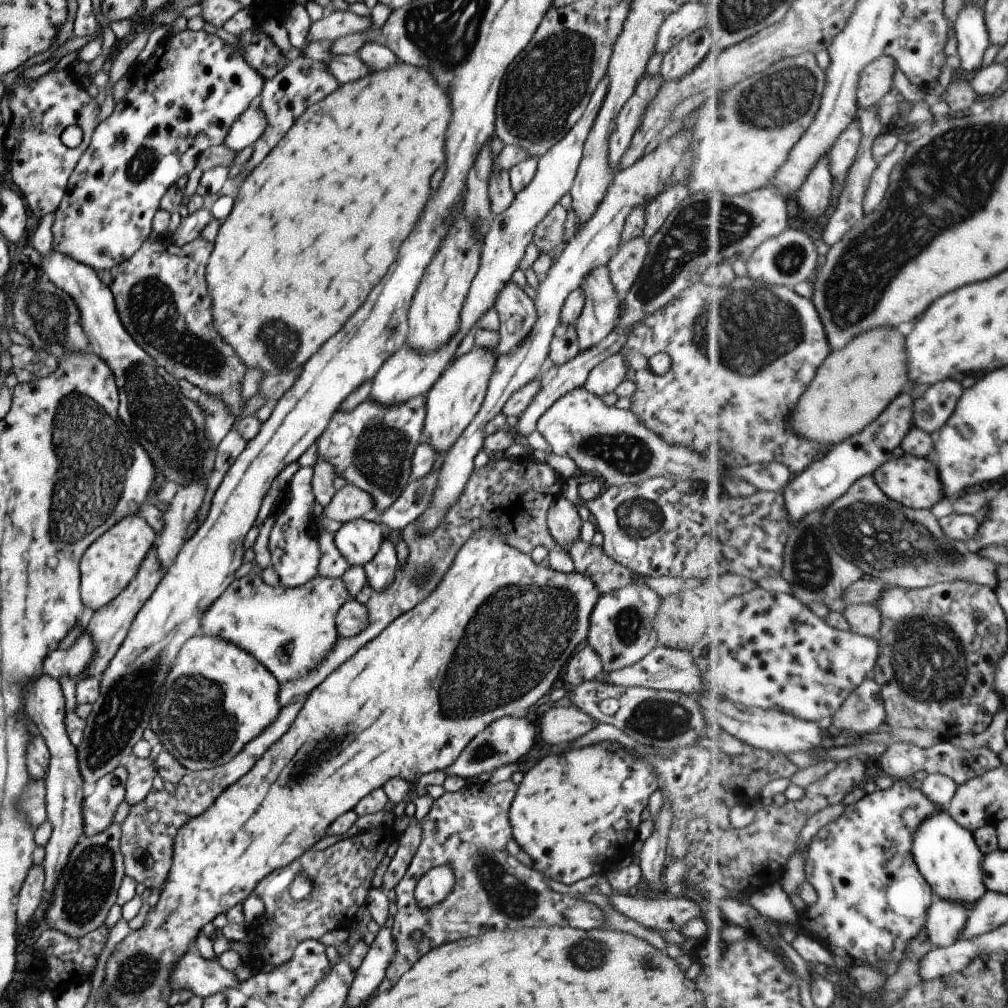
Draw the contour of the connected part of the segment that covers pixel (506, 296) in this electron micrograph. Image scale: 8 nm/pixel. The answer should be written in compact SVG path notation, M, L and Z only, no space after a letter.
M510 282L502 288L500 296L494 304L500 319L499 343L496 352L498 354L512 354L532 332L538 312L532 298L524 292L524 289Z

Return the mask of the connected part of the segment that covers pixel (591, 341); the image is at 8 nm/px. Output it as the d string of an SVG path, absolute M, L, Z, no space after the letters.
M608 264L594 268L580 284L584 308L578 317L576 332L580 351L600 344L614 330L621 314L623 297L614 290Z

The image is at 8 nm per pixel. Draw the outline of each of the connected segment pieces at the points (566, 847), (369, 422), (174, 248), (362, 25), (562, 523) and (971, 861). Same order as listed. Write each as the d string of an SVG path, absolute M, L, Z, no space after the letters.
M598 742L598 744L587 745L574 750L561 752L560 754L552 752L544 756L530 770L525 772L524 779L518 785L518 792L516 792L516 796L514 796L514 800L512 800L508 810L508 820L510 821L510 826L512 826L512 838L532 858L533 869L536 872L541 872L546 878L550 878L550 880L556 880L556 882L562 882L562 884L574 884L574 882L584 880L588 876L597 874L606 875L616 868L618 864L624 862L626 857L633 856L632 846L634 846L637 840L642 838L638 827L641 824L642 812L648 806L650 796L658 788L657 775L654 774L652 766L646 760L636 758L632 754L632 750L628 750L617 742L613 743L613 752L606 742Z
M426 395L414 396L398 406L382 406L366 398L358 406L343 405L338 408L326 430L314 442L317 445L317 460L332 464L336 478L344 478L348 485L354 485L368 492L374 500L373 512L388 510L411 480L412 456L421 443L426 416Z
M200 237L181 247L168 239L157 240L155 242L146 240L144 244L138 248L138 252L136 252L134 256L131 256L127 261L122 262L122 264L118 264L118 266L97 271L97 273L98 278L102 280L102 284L106 284L106 286L110 288L110 292L112 292L115 298L116 308L118 309L118 316L120 316L122 326L126 328L126 332L130 333L130 336L132 336L132 338L134 338L134 340L138 343L138 346L140 346L140 348L142 348L148 356L151 356L158 366L166 368L166 372L168 372L172 378L175 378L176 380L181 380L182 378L184 378L184 380L188 380L188 382L194 384L194 386L198 386L205 396L210 396L210 394L212 394L212 396L220 396L220 398L224 400L224 404L230 408L230 412L234 414L234 418L236 418L240 415L244 404L249 400L246 398L244 401L244 398L242 398L241 395L242 383L247 368L244 366L244 362L240 360L240 356L236 354L236 350L231 348L228 342L224 342L224 340L218 336L216 328L214 328L214 318L212 318L212 298L210 298L210 292L208 292L208 284L206 282L206 267L208 266L212 249L213 244L206 242L206 240L202 240Z
M331 10L324 15L322 20L313 22L306 33L307 39L311 41L318 40L336 40L343 38L348 34L366 32L372 28L372 18L369 16L359 16L352 11Z
M563 495L558 496L547 512L548 530L554 538L555 549L566 551L580 536L582 520L578 515L578 506Z
M949 811L938 812L924 820L916 832L914 854L922 874L933 885L936 896L973 907L988 894L990 888L986 886L984 872L986 854L978 844L975 833L958 824Z

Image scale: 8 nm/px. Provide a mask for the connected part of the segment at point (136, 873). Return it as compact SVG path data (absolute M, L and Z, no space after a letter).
M307 694L300 695L293 703L282 707L276 722L272 722L266 730L262 730L262 734L258 734L252 742L246 744L228 764L200 772L188 771L184 778L175 784L176 792L172 796L165 789L153 789L140 804L131 806L128 816L124 819L124 822L121 822L120 850L123 856L125 874L137 883L144 884L145 888L154 888L154 890L160 892L164 888L164 880L168 878L168 872L170 872L174 838L176 838L178 830L186 822L190 822L192 818L204 814L214 804L214 800L221 796L222 792L225 792L226 788L232 786L252 770L254 764L262 758L270 745L280 740L290 730L296 716L300 714L300 708L304 706L306 698L308 698Z

